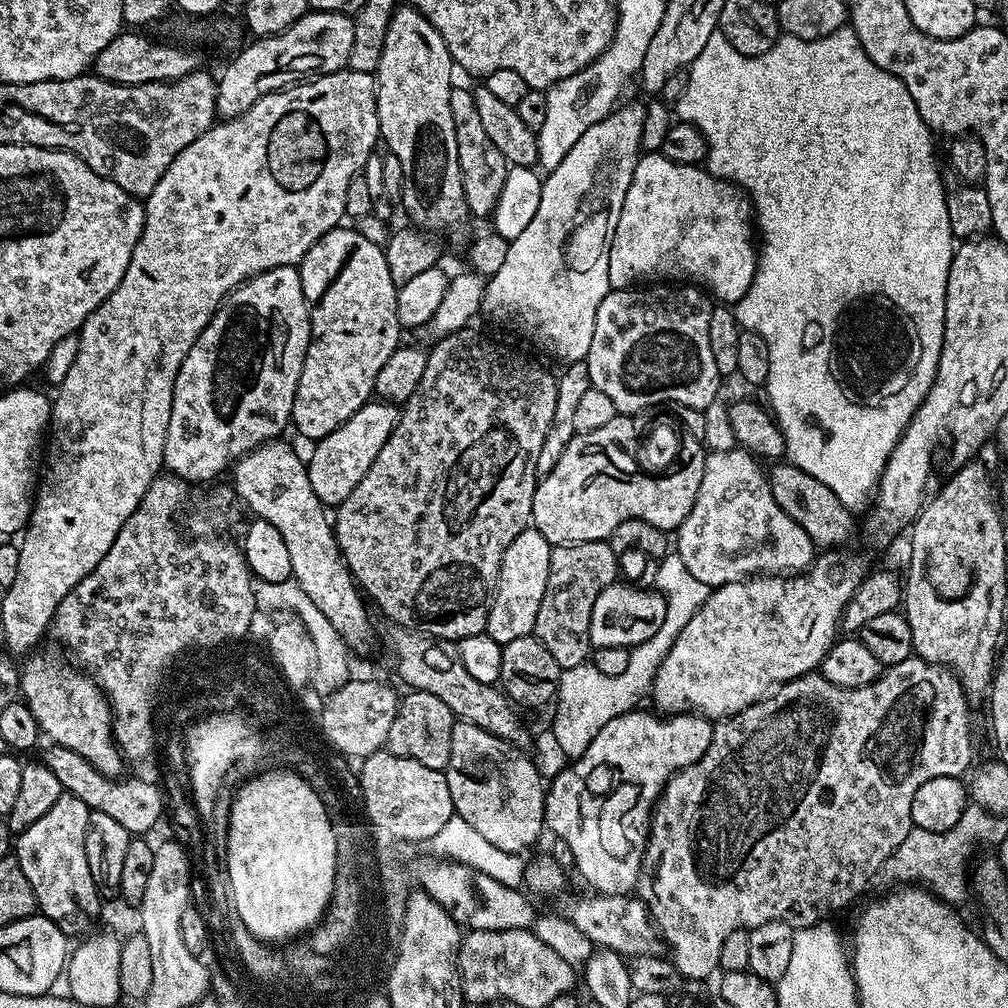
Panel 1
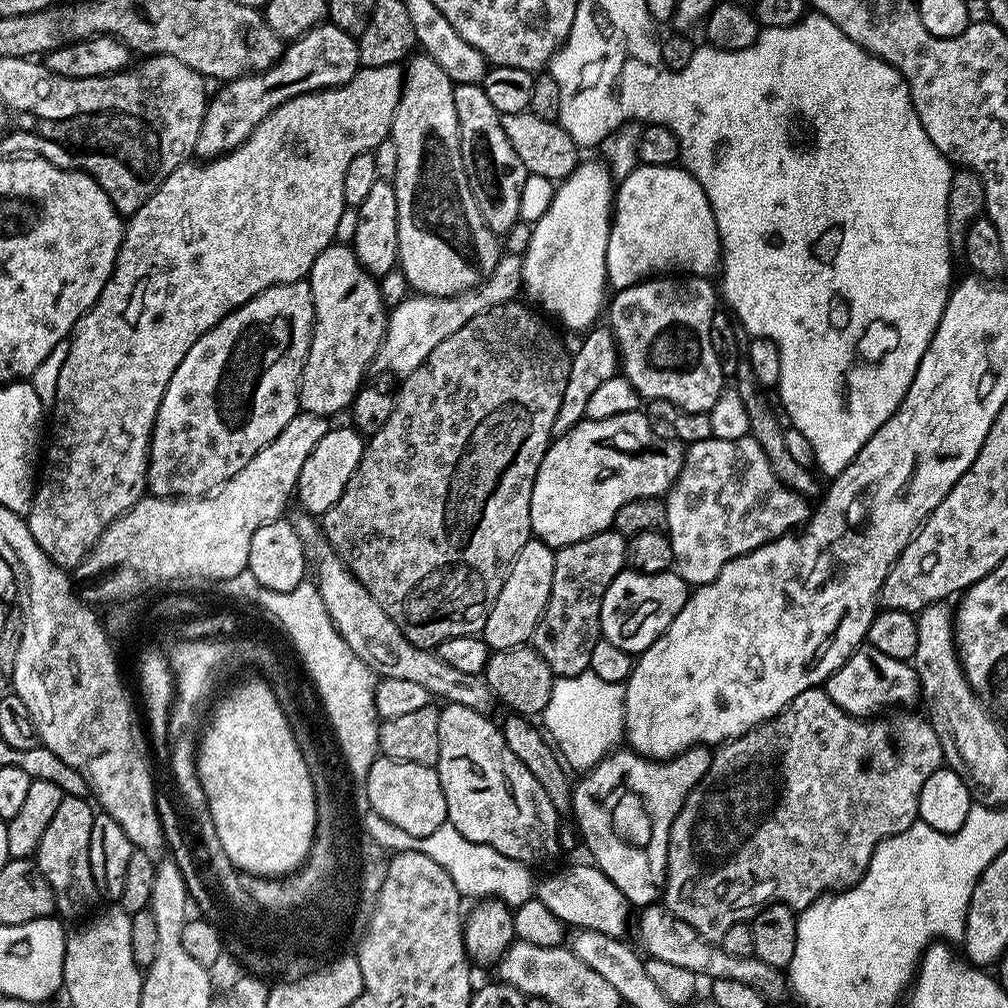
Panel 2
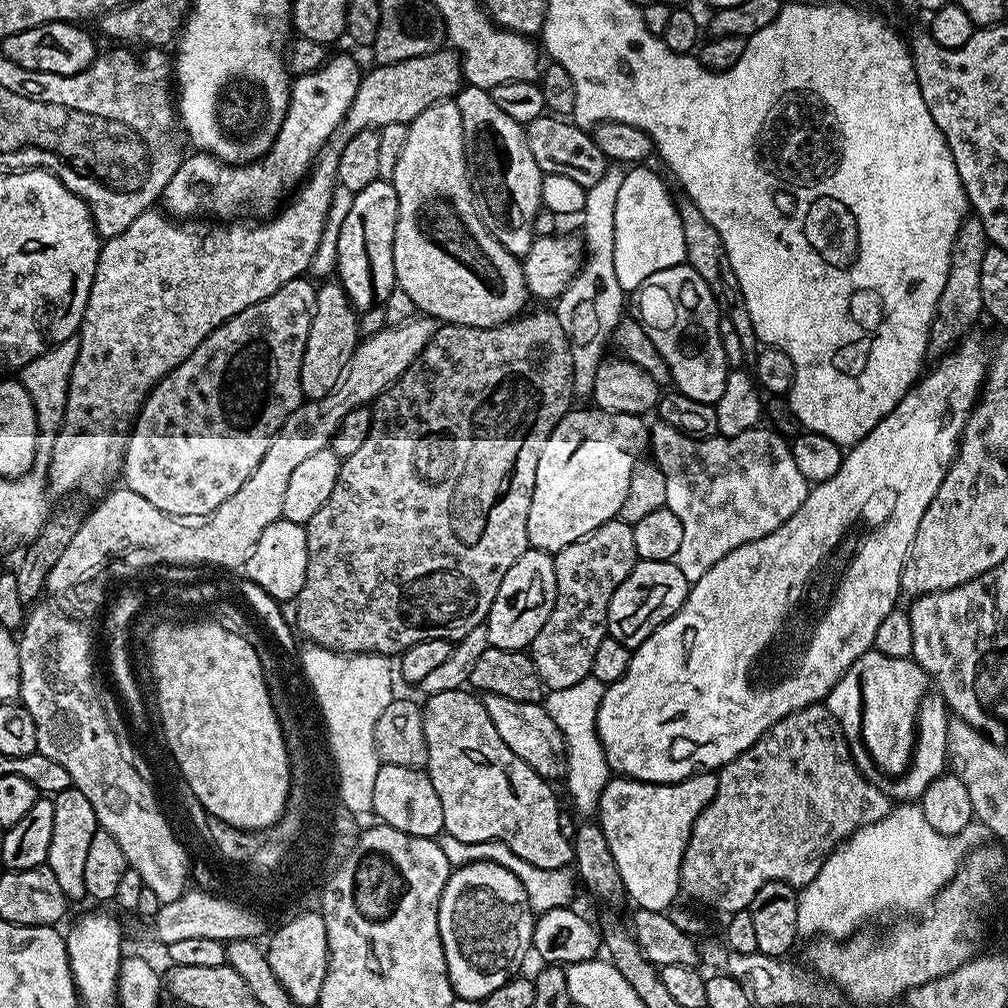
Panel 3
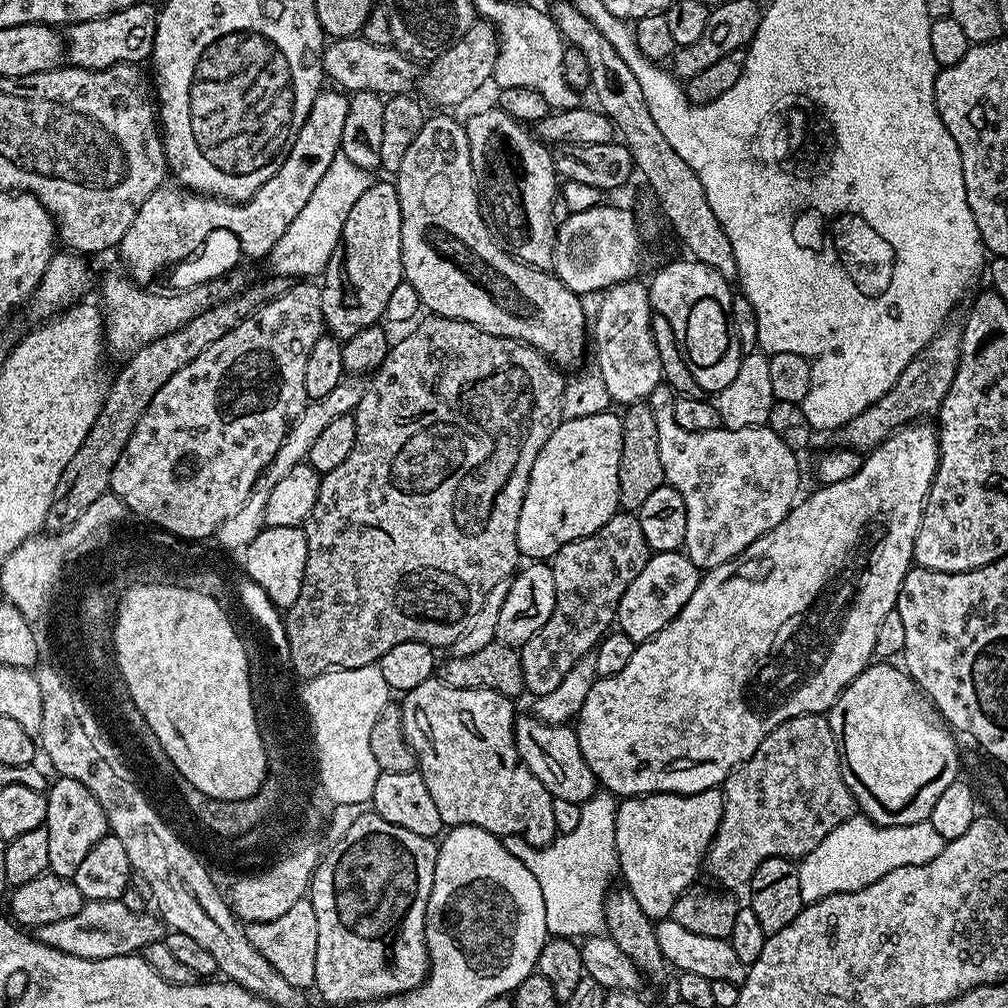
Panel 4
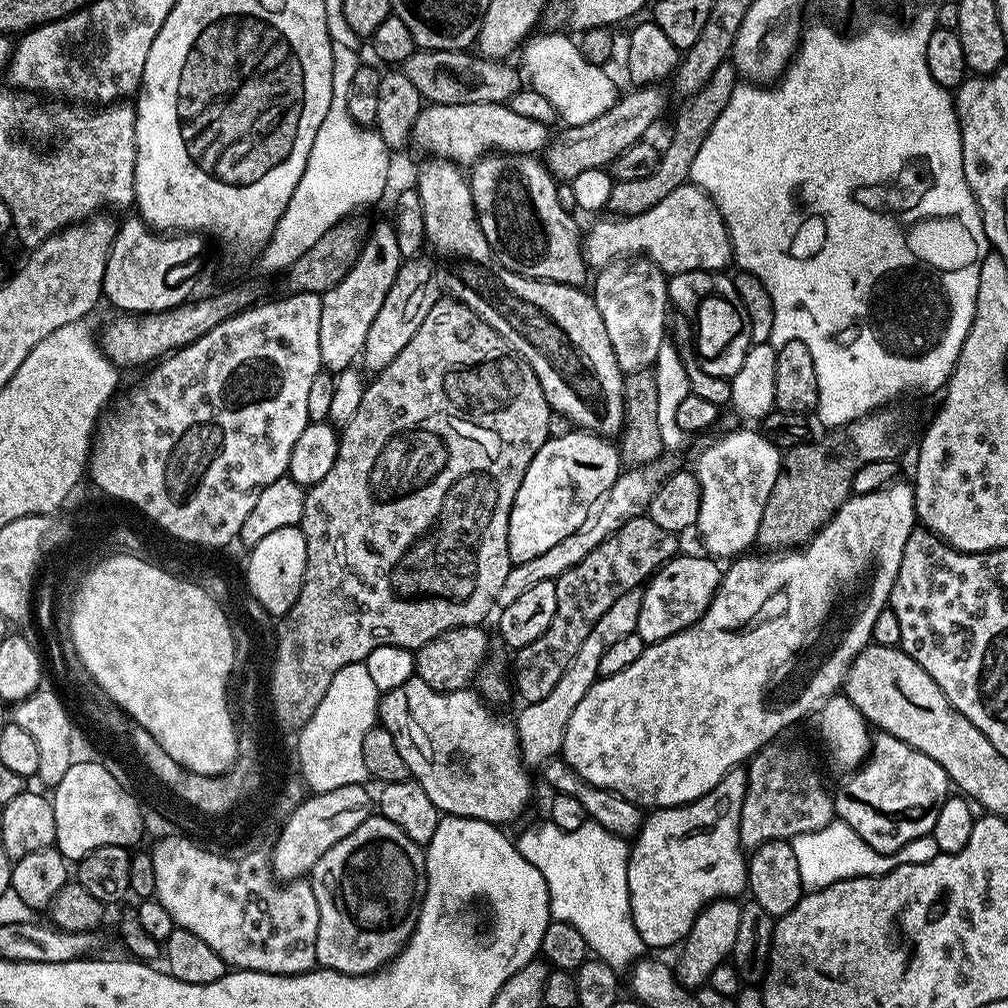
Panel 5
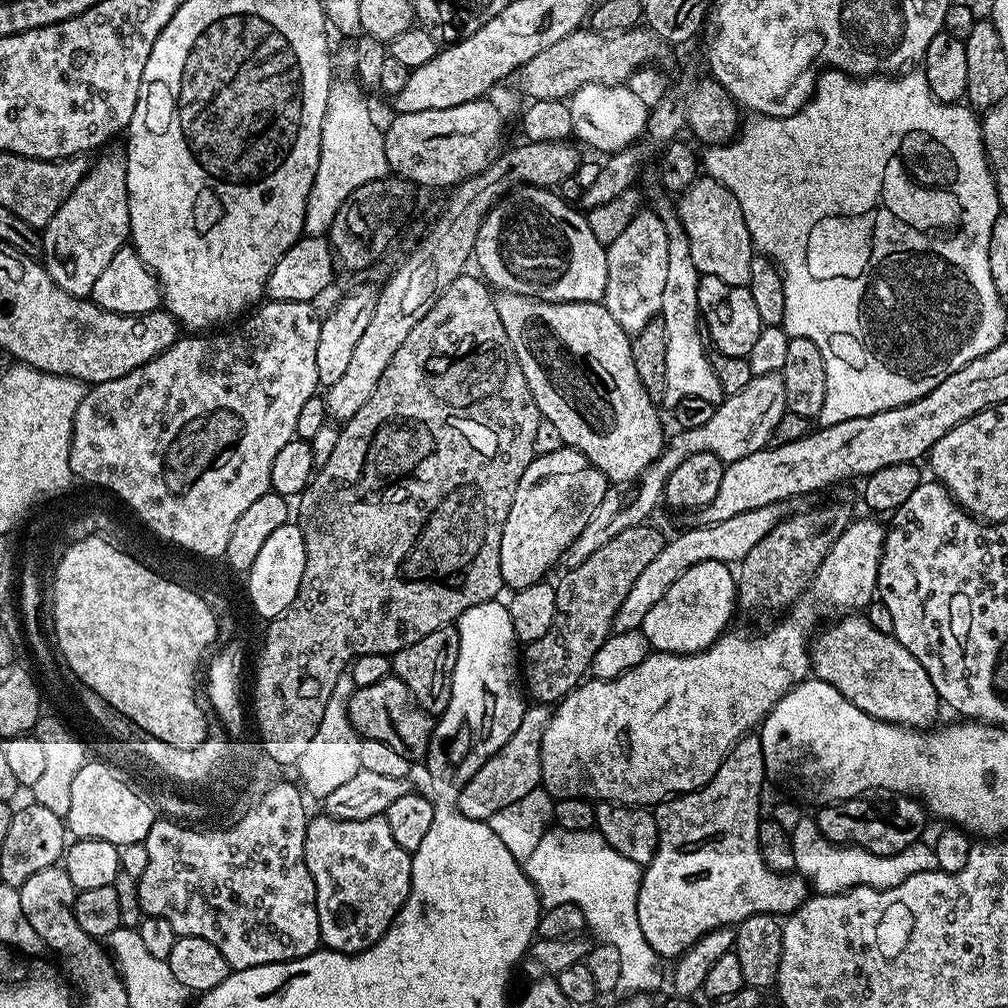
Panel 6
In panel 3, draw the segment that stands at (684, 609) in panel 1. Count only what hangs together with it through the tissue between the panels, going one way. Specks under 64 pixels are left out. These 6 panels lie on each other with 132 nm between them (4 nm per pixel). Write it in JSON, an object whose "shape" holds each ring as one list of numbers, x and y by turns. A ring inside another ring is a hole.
{"shape":[[590,675,582,678,582,682,574,682,574,686,566,686,566,690,549,691,543,701,550,718,554,718,558,730,562,730,567,751,566,785,568,784,568,796,572,799,571,807,581,817,584,815,584,818,591,817,588,815,591,812,593,815,599,809,602,790,606,788,610,779,606,754,596,729,598,706,604,697,605,687,602,682,598,682,598,678]]}

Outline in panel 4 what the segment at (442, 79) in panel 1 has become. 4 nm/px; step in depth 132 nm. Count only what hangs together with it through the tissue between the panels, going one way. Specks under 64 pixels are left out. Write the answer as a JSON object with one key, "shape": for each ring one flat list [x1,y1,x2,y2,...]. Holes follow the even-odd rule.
{"shape":[[452,114,429,115,418,138,410,142,402,166,394,173,402,214,402,270,404,280,414,286,421,305,429,313,455,320,469,320,495,336,521,340,547,356,561,370,576,370,585,363,584,343,590,340,590,324,579,295,567,289,551,271,532,268,511,256,498,243,480,213,480,193,472,176,468,129]]}

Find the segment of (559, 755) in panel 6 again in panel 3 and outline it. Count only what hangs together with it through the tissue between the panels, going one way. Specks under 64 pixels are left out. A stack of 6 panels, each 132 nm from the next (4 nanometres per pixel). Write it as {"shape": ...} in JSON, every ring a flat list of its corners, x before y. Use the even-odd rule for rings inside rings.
{"shape":[[968,334,951,352,939,357,937,364,940,365,933,372,925,371,917,379,898,402,898,406,894,406,894,410,890,410,890,414,886,414,886,418,882,418,882,422,878,422,878,426,874,426,874,430,870,430,866,438,845,451,842,466,838,474,834,474,834,478,809,487,808,497,804,499,802,506,798,506,795,514,782,522,778,530,766,534,766,538,758,538,746,546,738,546,738,550,730,550,726,558,710,566,710,570,706,570,706,574,702,574,702,578,698,578,689,587,688,597,681,608,666,623,658,626,658,630,654,630,654,634,650,634,646,642,635,648,630,658,630,666,626,666,626,674,622,674,618,682,605,687,604,697,598,706,598,738,604,747,608,767,617,777,655,784,673,784,696,772,723,768,725,764,738,758,738,754,753,748,764,737,765,732,769,732,779,720,786,718,791,712,821,703,827,697,828,691,844,677,844,671,863,652,872,648,874,634,878,631,882,618,886,618,886,614,890,614,890,610,897,607,899,600,896,599,901,599,900,576,904,572,904,563,914,542,918,522,922,522,926,506,934,498,934,494,938,494,942,478,956,459,960,435,972,415,972,409,978,403,980,389,984,387,986,348,984,352,983,342]]}

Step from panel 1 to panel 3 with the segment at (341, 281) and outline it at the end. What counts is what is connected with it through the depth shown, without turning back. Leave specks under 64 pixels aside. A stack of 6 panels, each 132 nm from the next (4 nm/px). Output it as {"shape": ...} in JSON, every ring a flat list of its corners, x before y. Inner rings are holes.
{"shape":[[339,282,321,283,316,290,316,308,312,311,310,334,302,354,300,391,307,399,317,400,334,390,360,339,358,313,348,301,344,287]]}

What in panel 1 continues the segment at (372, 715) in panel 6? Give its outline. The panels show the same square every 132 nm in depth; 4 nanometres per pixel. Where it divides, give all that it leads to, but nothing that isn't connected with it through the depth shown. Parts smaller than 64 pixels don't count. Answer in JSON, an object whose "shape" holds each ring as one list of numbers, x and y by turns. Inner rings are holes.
{"shape":[[457,722,450,738,450,762,444,777,450,786,455,815,466,818,486,842,494,842,503,852,527,853,527,848,546,828,546,780,540,777,528,754,473,724]]}

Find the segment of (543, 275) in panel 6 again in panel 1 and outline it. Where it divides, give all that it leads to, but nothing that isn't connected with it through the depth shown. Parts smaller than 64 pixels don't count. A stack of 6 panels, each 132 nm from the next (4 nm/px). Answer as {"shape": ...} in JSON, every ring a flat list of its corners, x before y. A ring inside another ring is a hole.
{"shape":[[453,87,450,94,450,114,454,114,454,138,458,142,458,166,462,170,462,190,466,198,466,206,473,217,491,217,502,194,503,183,506,182,509,162,490,142,486,130,482,130,482,122,478,119,478,108,474,106,474,98,466,87]]}

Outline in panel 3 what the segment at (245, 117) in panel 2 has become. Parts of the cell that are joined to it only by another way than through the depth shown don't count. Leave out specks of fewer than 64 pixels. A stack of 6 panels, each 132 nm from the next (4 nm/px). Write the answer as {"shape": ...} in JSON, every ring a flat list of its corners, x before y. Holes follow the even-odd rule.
{"shape":[[332,55,320,68,296,76,290,84,288,115,279,124,278,135,263,159,233,166,207,152,185,155,178,170,174,170,174,178,170,178,164,187,163,211,173,218,236,218,249,204,257,212,257,217,271,217,285,199,284,187,295,189,307,177,320,151,343,125,361,79,362,68,356,65,354,57]]}

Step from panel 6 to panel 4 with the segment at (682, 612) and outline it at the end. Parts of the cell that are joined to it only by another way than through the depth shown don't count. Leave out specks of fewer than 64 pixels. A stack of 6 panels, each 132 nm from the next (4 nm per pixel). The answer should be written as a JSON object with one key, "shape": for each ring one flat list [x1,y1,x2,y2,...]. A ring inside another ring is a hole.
{"shape":[[683,551,649,555,646,566,642,566,642,574,638,574,638,578,626,586,626,594,622,594,622,602,616,611,619,631,637,642,657,636,682,610,682,606,690,602,690,594,694,594,699,586,701,575,701,569,696,568]]}

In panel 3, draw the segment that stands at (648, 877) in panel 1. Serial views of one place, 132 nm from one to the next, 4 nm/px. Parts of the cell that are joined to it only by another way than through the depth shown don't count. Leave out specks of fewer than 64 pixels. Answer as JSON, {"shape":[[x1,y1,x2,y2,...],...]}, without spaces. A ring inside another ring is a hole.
{"shape":[[823,703,799,708,796,712,791,712,789,716,779,720,769,732,765,732,764,737,753,748,748,748,742,754,738,754,738,758,734,758,729,764,725,764,723,768,719,769,718,790,706,806,706,810,702,810,702,814,698,814,684,851,680,867,680,887,683,895,685,897,688,895,690,899,697,900,700,904,709,904,716,912,731,914,751,909,754,894,758,894,758,890,771,880,781,880,797,890,804,888,810,882,814,882,818,870,822,870,826,858,837,846,844,843,848,837,853,836,862,826,886,818,888,811,890,811,890,801,886,793,864,779,864,775,853,764,851,756,848,755,848,742,844,739,844,730,831,710]]}

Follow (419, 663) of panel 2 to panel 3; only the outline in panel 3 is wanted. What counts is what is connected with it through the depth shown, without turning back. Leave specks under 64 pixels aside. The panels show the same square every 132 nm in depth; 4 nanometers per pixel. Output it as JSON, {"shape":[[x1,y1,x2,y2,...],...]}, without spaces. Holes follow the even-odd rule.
{"shape":[[483,693,482,699,486,706,486,714,490,714,490,722,494,722,494,730,498,730,502,742,530,766,536,775,549,782,563,781,567,773,567,751,564,747,562,730,554,718,544,708,543,703,514,702,510,698,502,698,502,694]]}

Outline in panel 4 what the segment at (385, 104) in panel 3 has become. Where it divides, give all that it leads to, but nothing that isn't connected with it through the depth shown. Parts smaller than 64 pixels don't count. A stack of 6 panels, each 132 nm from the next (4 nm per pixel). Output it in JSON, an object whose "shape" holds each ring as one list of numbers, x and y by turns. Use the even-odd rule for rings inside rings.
{"shape":[[477,22,470,26,470,30,466,30,466,34,462,34,462,38,458,38,458,42,454,42,454,46,450,46,450,50,446,50,441,56,437,56,435,60,427,65,428,73,423,73,422,84,424,80,424,96,423,99,429,105,441,104,441,109,448,110,451,104,460,104,463,100,468,100,484,83,492,80,492,71,496,65,496,59,500,53,500,42,496,35,495,27,488,22]]}

